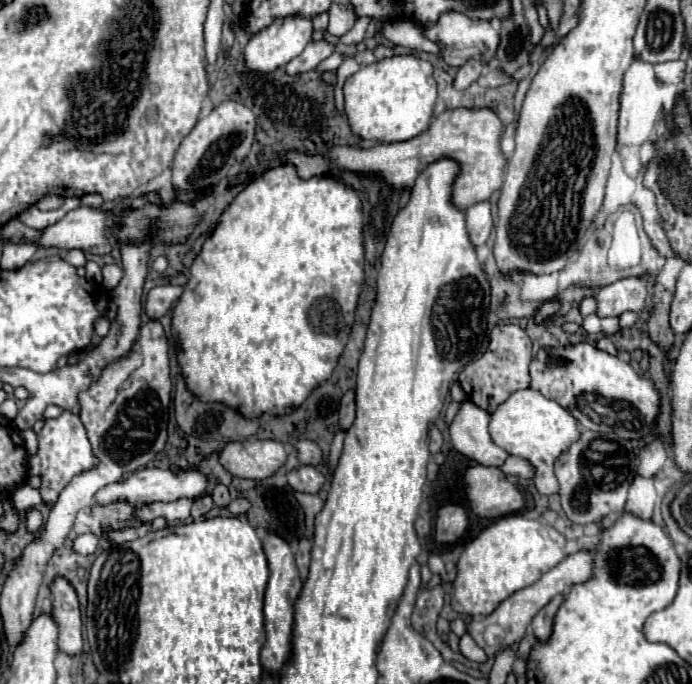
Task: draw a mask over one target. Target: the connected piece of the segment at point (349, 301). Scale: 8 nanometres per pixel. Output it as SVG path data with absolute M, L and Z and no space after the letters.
M280 164L254 178L222 212L218 226L214 228L214 232L210 234L210 238L204 242L202 250L194 258L186 290L182 292L176 308L172 310L172 330L176 332L176 338L180 342L178 362L190 392L202 396L202 400L222 400L222 404L234 404L234 408L242 408L246 416L260 416L266 412L280 416L298 408L320 382L326 382L338 362L338 356L346 346L350 334L348 328L352 328L354 324L354 310L364 282L362 230L364 230L364 214L362 214L362 202L358 194L330 174L312 176L304 180L296 174L294 164Z

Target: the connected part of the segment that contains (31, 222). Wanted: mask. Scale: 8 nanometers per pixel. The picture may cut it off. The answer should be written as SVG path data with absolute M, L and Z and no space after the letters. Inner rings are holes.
M66 198L64 204L58 210L50 210L50 212L42 212L36 206L30 206L28 210L24 210L20 214L20 220L28 226L28 228L36 228L36 230L44 230L52 224L56 224L58 220L62 220L70 210L78 208L80 200L78 198Z

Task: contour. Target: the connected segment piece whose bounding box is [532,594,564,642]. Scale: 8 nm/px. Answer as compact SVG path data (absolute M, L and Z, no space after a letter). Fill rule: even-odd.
M554 596L554 600L550 600L550 604L546 604L532 620L532 628L534 628L534 636L540 640L540 642L546 642L550 632L552 632L552 624L554 624L554 614L556 610L560 608L564 596Z

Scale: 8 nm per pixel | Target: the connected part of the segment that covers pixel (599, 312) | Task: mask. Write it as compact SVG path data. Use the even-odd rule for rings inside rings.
M648 276L618 280L606 288L600 288L600 292L596 294L596 316L620 316L626 310L640 312L652 292L654 286Z

